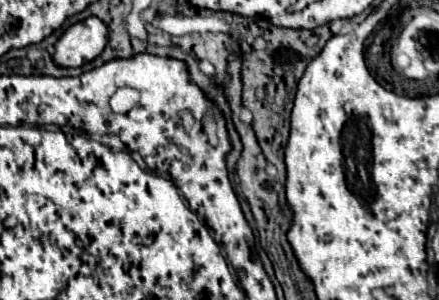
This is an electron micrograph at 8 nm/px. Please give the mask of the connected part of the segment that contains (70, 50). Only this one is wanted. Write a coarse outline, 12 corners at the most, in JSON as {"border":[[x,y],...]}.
{"border":[[95,16],[69,26],[53,62],[83,66],[105,48],[105,24]]}

